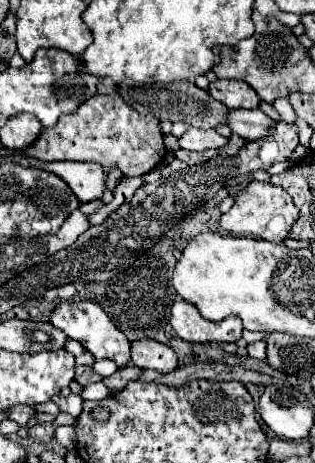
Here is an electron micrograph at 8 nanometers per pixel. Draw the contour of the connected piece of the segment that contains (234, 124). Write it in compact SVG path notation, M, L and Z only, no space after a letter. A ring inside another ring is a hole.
M229 109L225 115L225 121L231 133L241 135L245 139L265 137L267 127L275 125L275 121L267 117L261 109Z

